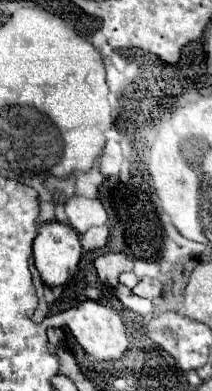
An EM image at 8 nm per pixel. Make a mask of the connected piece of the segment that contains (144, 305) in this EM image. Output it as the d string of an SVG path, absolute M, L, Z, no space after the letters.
M122 284L116 286L116 296L118 296L118 300L120 300L128 310L132 310L132 312L136 312L136 314L140 314L140 316L150 316L150 314L154 312L154 304L152 304L150 300L136 296L130 288L126 288L126 286L122 286Z

